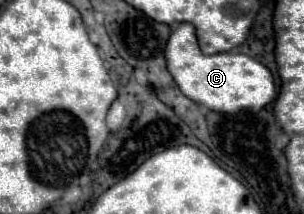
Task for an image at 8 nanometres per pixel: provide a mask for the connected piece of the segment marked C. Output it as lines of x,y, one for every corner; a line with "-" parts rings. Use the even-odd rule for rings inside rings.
180,23
168,39
166,63
180,91
218,113
238,113
238,111
260,111
276,97
274,77
268,67
244,53
216,53
204,55
198,47
196,29
190,23

